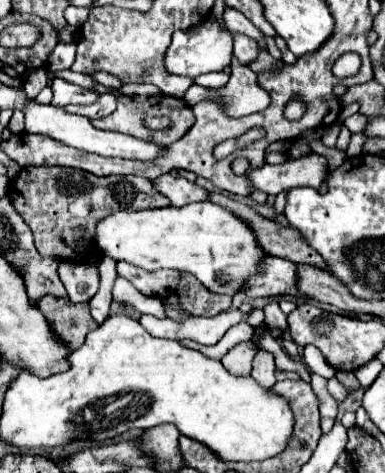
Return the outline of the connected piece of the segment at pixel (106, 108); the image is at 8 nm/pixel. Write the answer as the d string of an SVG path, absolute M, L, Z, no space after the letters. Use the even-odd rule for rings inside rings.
M103 93L97 103L89 105L89 107L67 105L67 111L71 111L71 113L81 113L81 115L85 115L85 117L105 117L105 115L113 113L113 109L117 107L117 101L119 101L119 95L115 95L115 93Z

